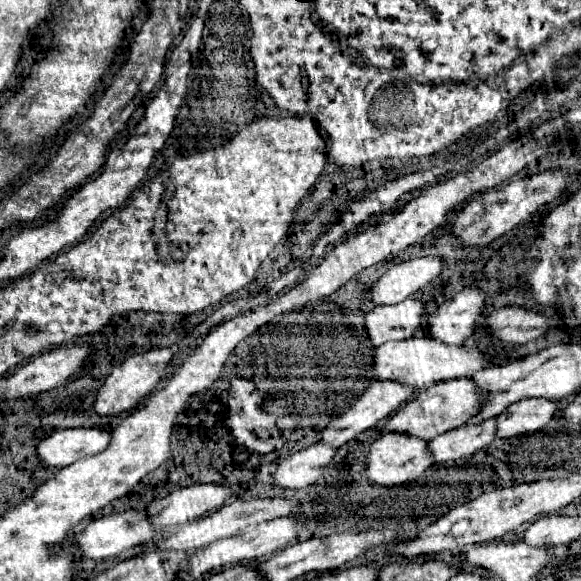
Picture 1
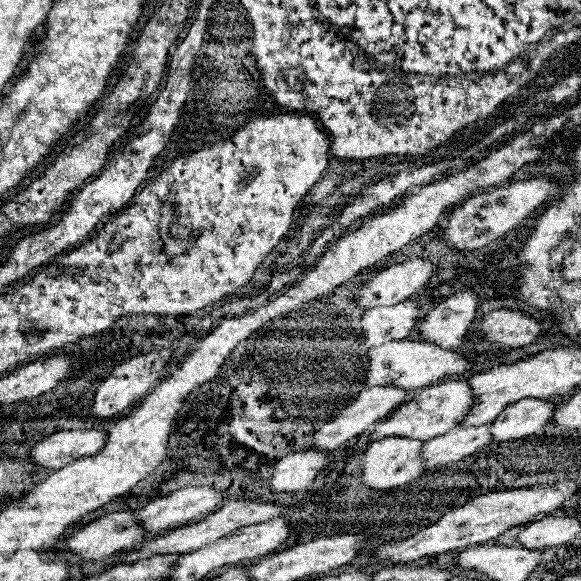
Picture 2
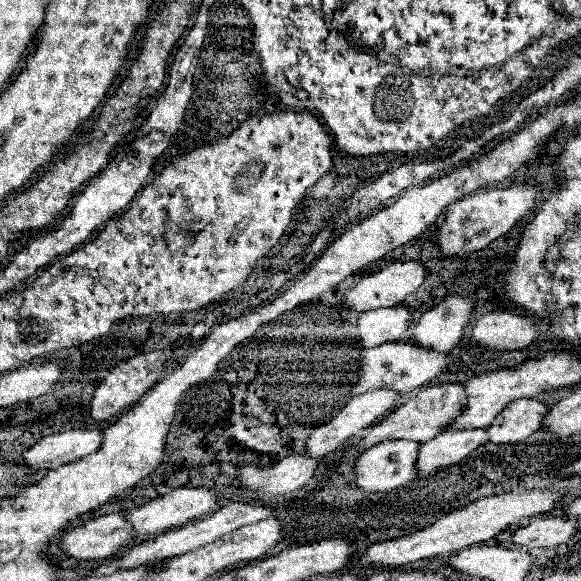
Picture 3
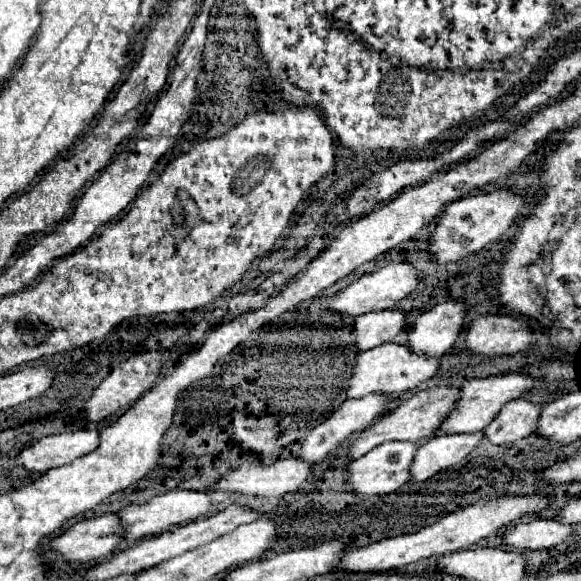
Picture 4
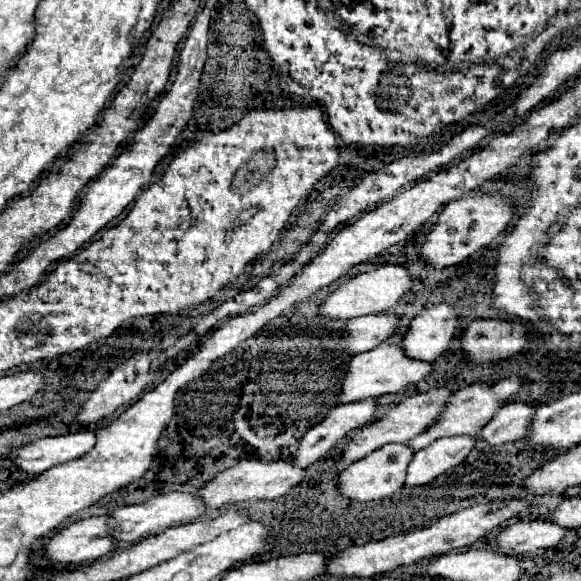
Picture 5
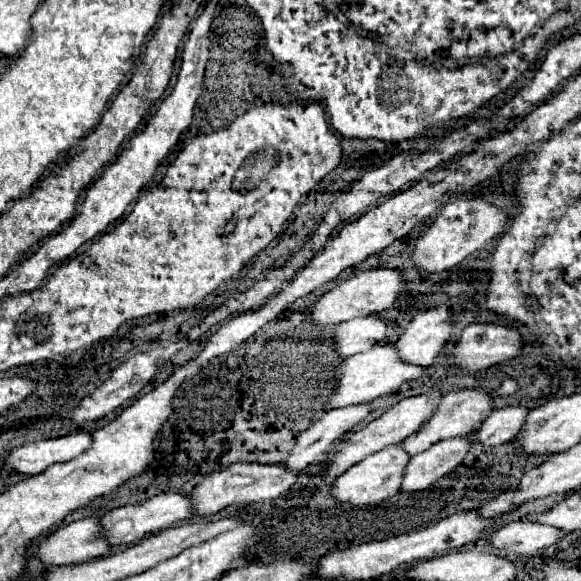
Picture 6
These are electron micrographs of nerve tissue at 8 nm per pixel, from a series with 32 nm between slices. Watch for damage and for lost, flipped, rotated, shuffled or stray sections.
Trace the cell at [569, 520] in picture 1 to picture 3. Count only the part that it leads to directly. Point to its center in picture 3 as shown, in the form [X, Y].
[544, 532]

